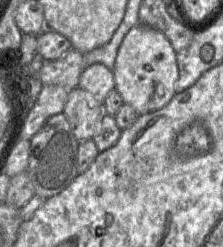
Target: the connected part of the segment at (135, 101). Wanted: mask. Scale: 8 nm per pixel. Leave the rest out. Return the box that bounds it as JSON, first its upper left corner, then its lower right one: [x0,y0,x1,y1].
[115,24,179,115]

